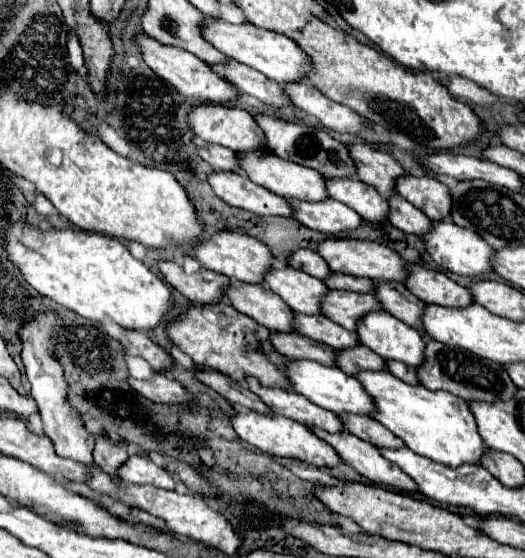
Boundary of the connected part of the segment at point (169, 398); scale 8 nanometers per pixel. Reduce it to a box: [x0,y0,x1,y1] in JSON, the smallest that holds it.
[127,373,195,403]

